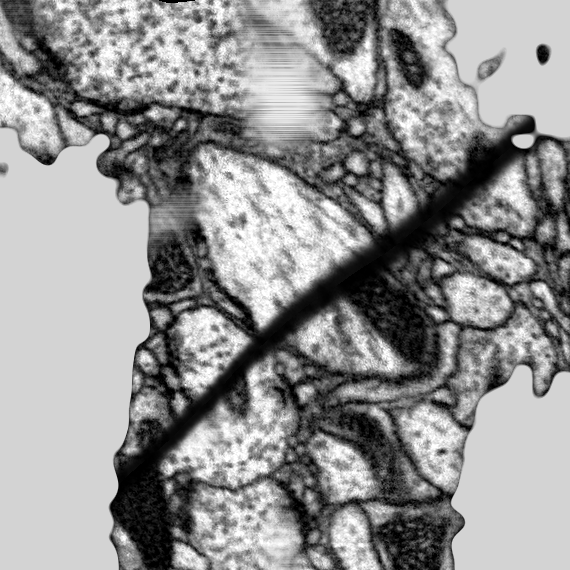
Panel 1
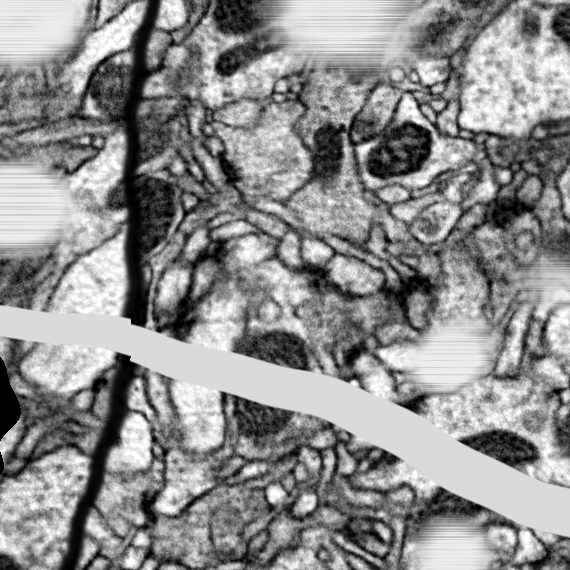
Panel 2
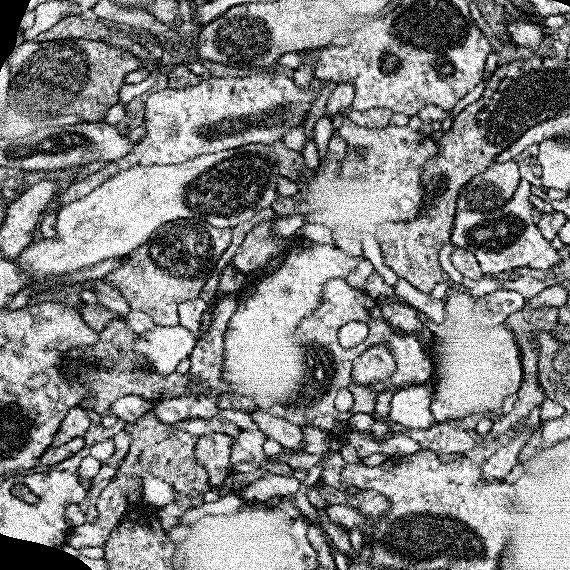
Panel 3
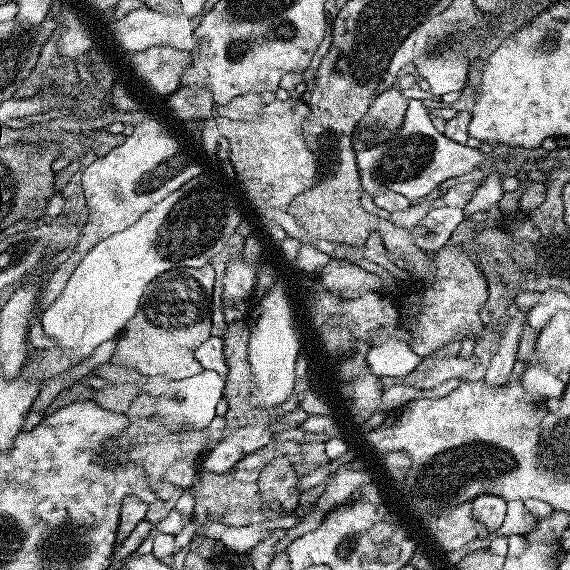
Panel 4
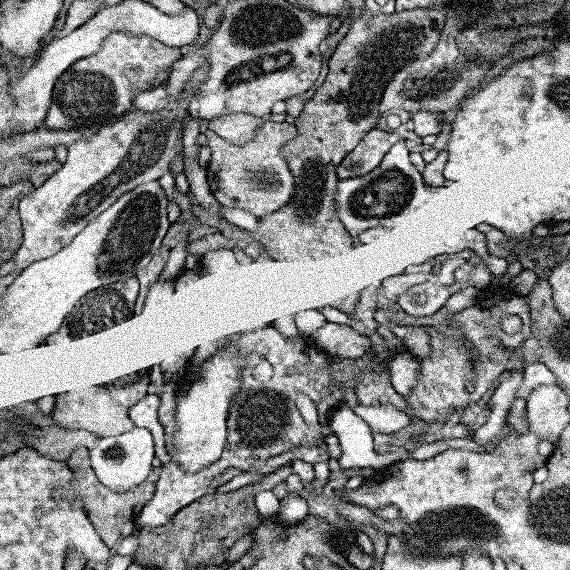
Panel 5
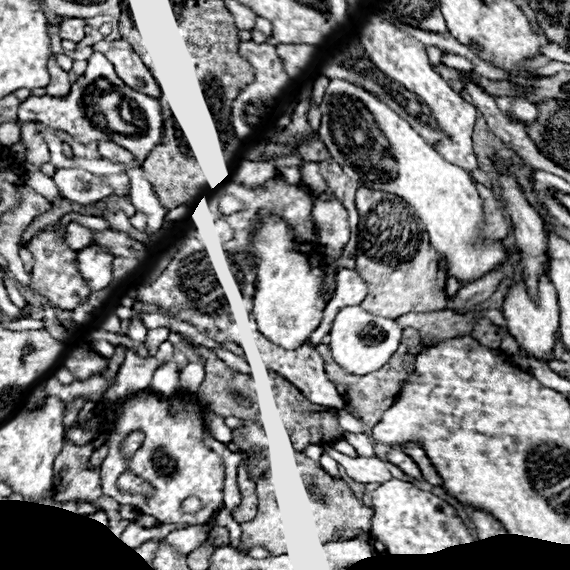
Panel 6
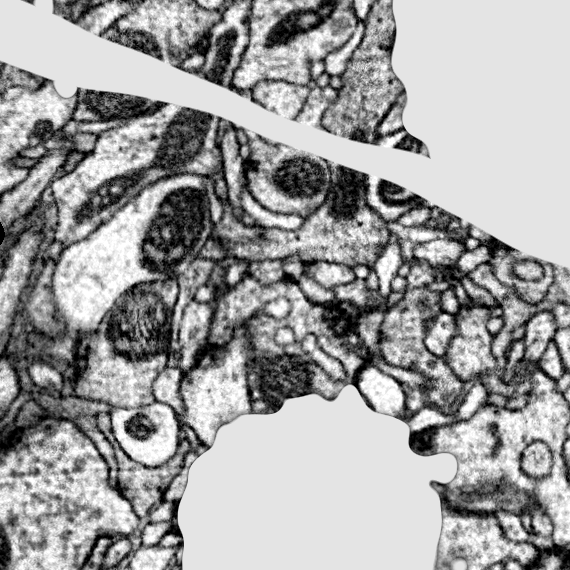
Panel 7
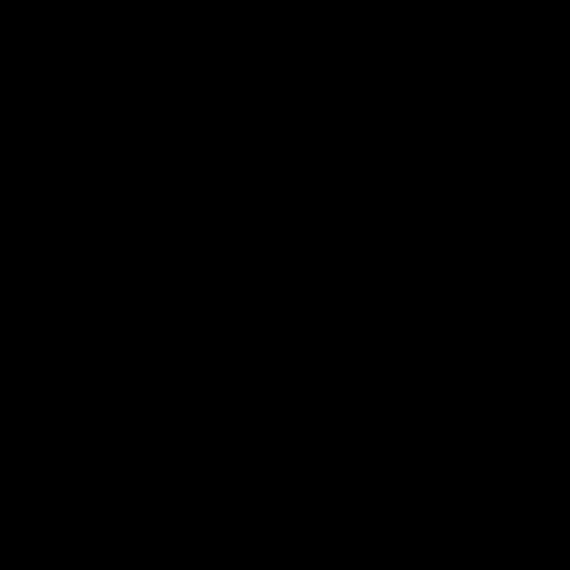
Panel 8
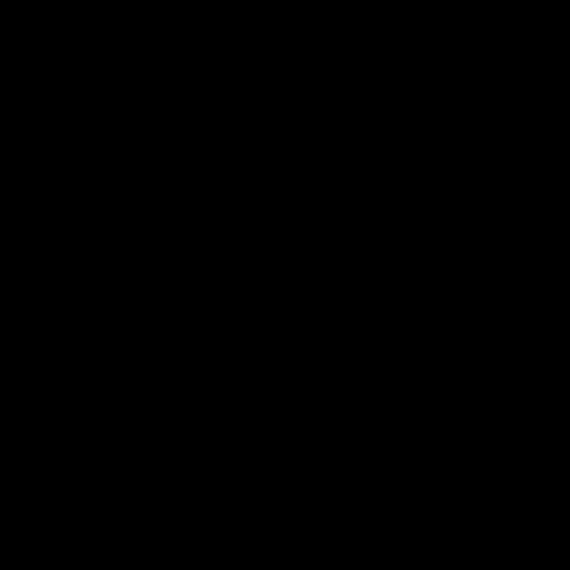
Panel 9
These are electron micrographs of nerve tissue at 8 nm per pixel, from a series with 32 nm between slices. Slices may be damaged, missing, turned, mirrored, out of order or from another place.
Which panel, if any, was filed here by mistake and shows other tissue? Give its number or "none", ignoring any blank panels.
1

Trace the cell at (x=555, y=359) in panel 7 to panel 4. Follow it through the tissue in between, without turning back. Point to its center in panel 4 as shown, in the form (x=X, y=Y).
(x=527, y=345)

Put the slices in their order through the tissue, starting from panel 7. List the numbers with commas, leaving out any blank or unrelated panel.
7, 6, 5, 2, 4, 3

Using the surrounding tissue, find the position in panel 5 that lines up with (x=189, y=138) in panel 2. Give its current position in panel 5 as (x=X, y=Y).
(x=181, y=149)

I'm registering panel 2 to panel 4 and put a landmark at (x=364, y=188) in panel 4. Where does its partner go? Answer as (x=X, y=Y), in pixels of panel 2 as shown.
(x=364, y=180)

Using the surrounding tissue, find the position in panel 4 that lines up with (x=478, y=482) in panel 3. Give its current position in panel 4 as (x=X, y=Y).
(x=483, y=398)

